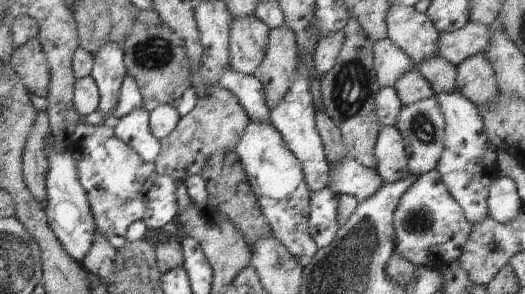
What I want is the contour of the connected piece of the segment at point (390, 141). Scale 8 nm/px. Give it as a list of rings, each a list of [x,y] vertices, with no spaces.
[[[395,126],[382,127],[375,145],[376,171],[386,183],[394,183],[410,173],[401,133]]]

